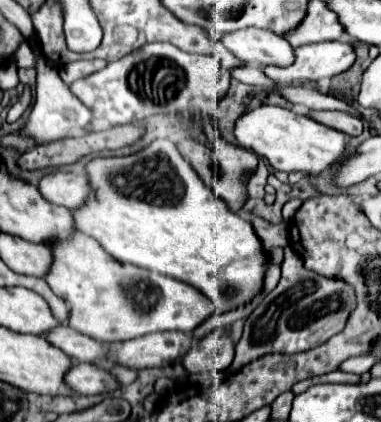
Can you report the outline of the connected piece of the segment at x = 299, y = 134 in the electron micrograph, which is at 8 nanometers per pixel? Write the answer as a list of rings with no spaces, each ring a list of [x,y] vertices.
[[[260,105],[246,111],[234,123],[234,137],[244,147],[268,159],[268,163],[278,171],[302,171],[320,173],[342,159],[346,147],[346,135],[330,129],[308,115],[298,115],[292,109],[280,105]]]

